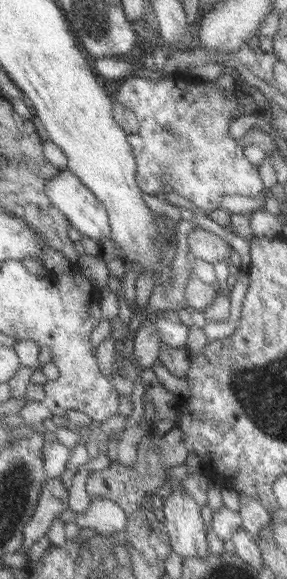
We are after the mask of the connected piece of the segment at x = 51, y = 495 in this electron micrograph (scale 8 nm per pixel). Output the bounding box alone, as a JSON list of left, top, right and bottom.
[20,478,69,553]

